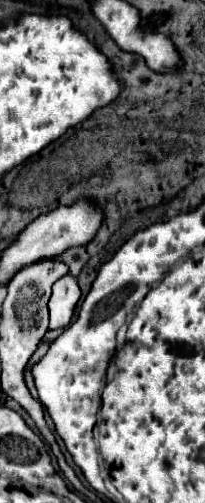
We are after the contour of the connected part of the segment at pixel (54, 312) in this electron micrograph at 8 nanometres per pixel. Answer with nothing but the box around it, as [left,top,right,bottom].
[50,273,80,329]

